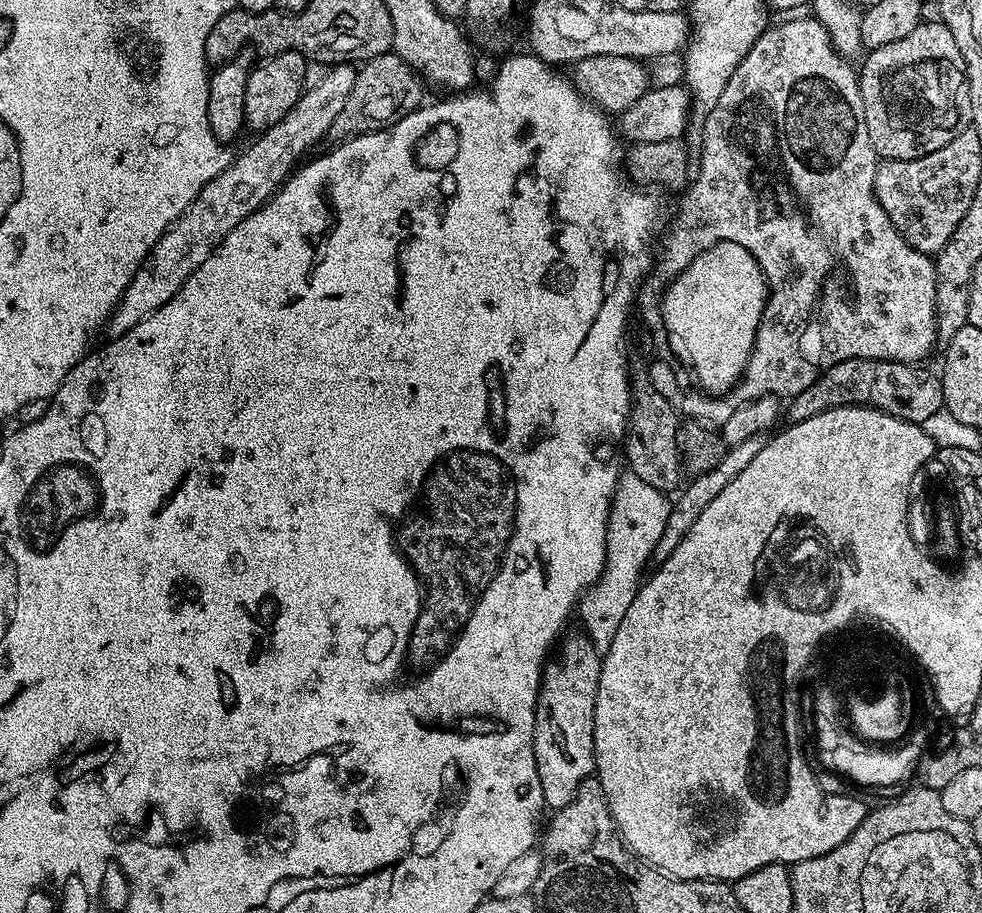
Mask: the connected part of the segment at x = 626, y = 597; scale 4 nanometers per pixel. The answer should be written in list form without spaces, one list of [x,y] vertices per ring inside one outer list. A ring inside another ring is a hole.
[[[631,474],[621,475],[612,497],[612,507],[608,510],[604,569],[578,604],[578,616],[580,612],[580,620],[584,623],[583,633],[598,653],[610,650],[610,642],[614,642],[614,634],[618,634],[618,625],[626,618],[630,602],[634,602],[646,576],[644,567],[649,567],[654,546],[658,546],[662,530],[666,530],[669,507],[669,497],[650,486],[650,482],[642,482],[642,478]]]

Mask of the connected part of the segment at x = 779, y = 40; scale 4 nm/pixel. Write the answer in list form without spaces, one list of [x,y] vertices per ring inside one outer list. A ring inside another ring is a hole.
[[[815,18],[808,20],[788,20],[785,24],[773,23],[765,28],[764,33],[754,42],[754,46],[742,58],[742,62],[734,70],[730,82],[726,82],[726,90],[722,90],[722,98],[704,117],[704,140],[699,146],[700,169],[695,169],[694,179],[688,187],[683,189],[680,205],[676,208],[676,217],[664,236],[664,241],[659,241],[658,251],[654,256],[652,270],[656,276],[660,272],[674,272],[682,274],[686,266],[700,252],[705,252],[710,246],[714,246],[719,240],[726,242],[738,242],[738,246],[746,246],[750,254],[758,262],[758,266],[764,271],[768,280],[768,301],[764,307],[764,317],[760,323],[764,325],[764,332],[758,330],[757,336],[760,344],[754,342],[752,351],[756,354],[756,360],[748,360],[744,367],[744,375],[730,391],[723,393],[719,398],[709,398],[707,395],[696,400],[696,404],[688,404],[685,417],[695,418],[701,422],[711,422],[720,426],[738,406],[742,406],[748,400],[753,400],[762,395],[791,398],[797,396],[810,382],[814,382],[830,366],[834,366],[843,360],[850,358],[874,358],[875,360],[897,360],[903,364],[916,364],[924,362],[928,351],[938,344],[936,335],[936,265],[933,257],[927,252],[914,250],[898,234],[898,230],[890,222],[886,210],[878,202],[874,194],[874,174],[878,157],[874,146],[870,142],[870,130],[866,130],[866,114],[862,106],[862,94],[860,93],[860,78],[855,67],[851,68],[849,61],[837,52],[826,26]]]

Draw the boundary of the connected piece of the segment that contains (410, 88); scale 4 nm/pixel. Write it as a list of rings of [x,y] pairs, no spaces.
[[[391,50],[363,61],[354,78],[354,90],[350,90],[350,98],[346,98],[342,114],[334,118],[327,139],[332,142],[349,140],[352,136],[380,132],[391,124],[397,124],[399,120],[406,118],[406,114],[421,107],[425,99],[424,88],[426,89],[425,81],[402,57]]]

